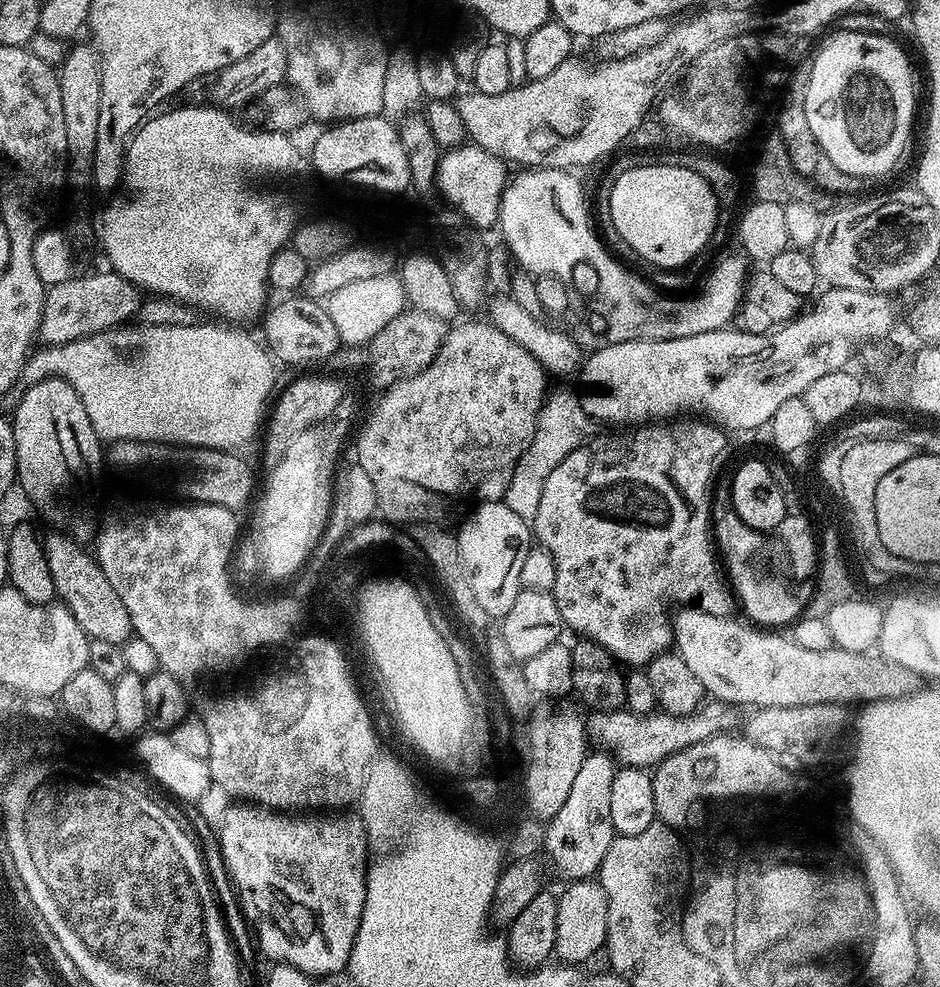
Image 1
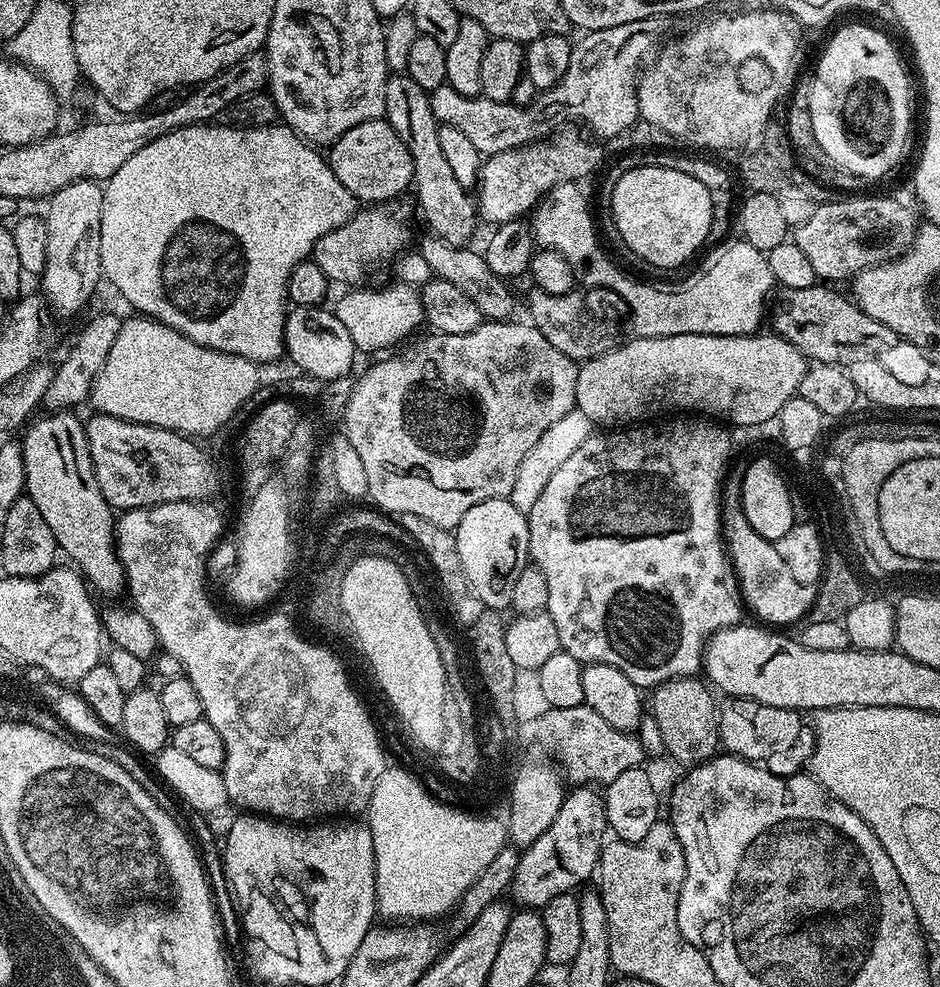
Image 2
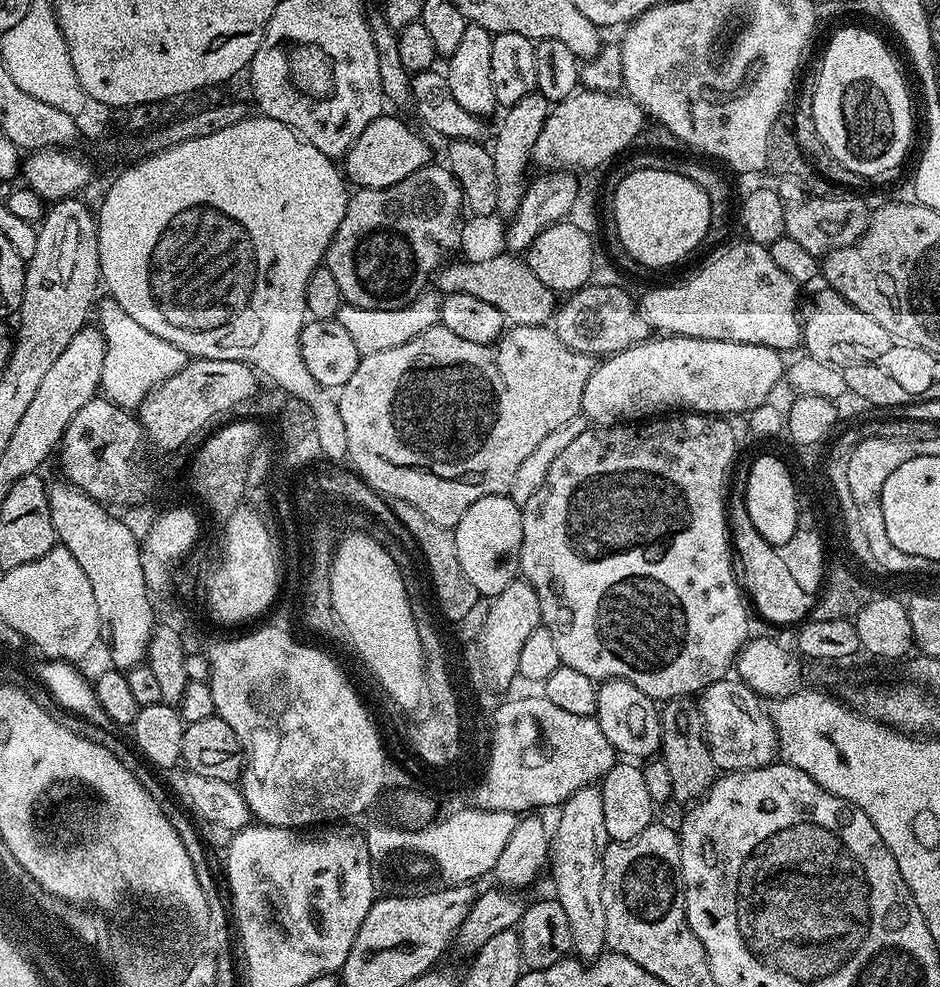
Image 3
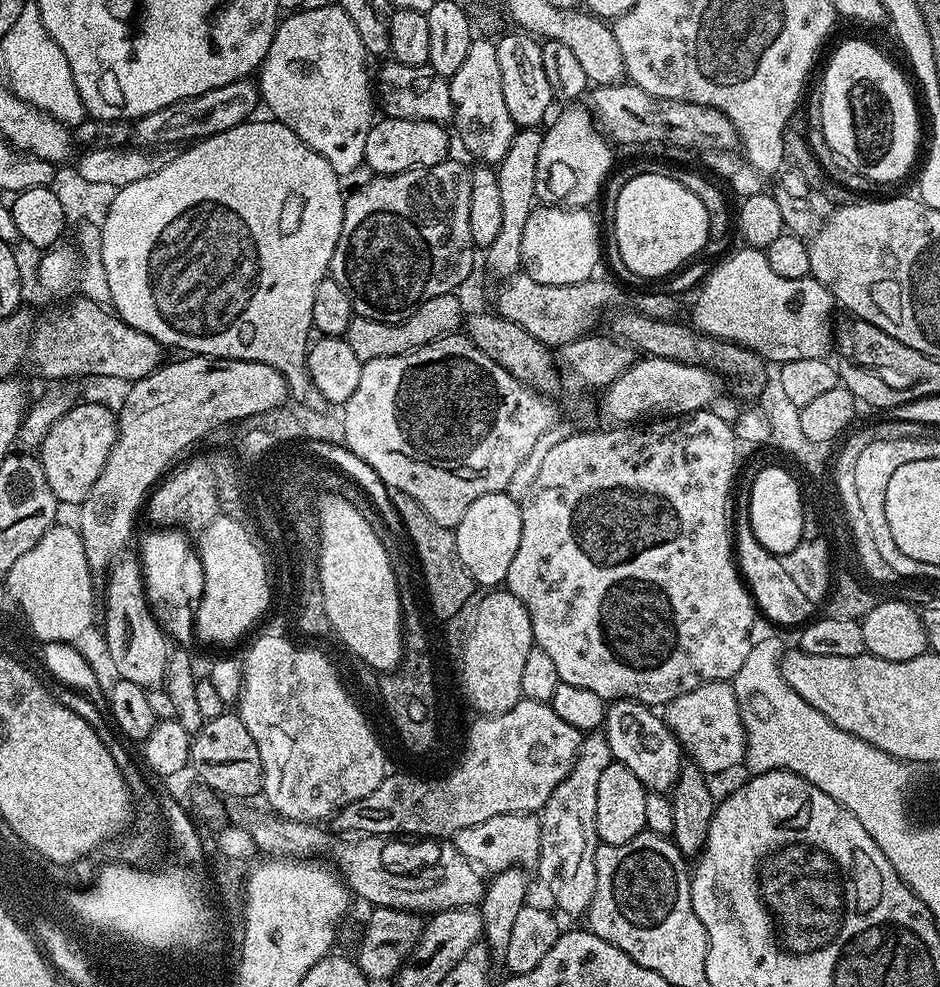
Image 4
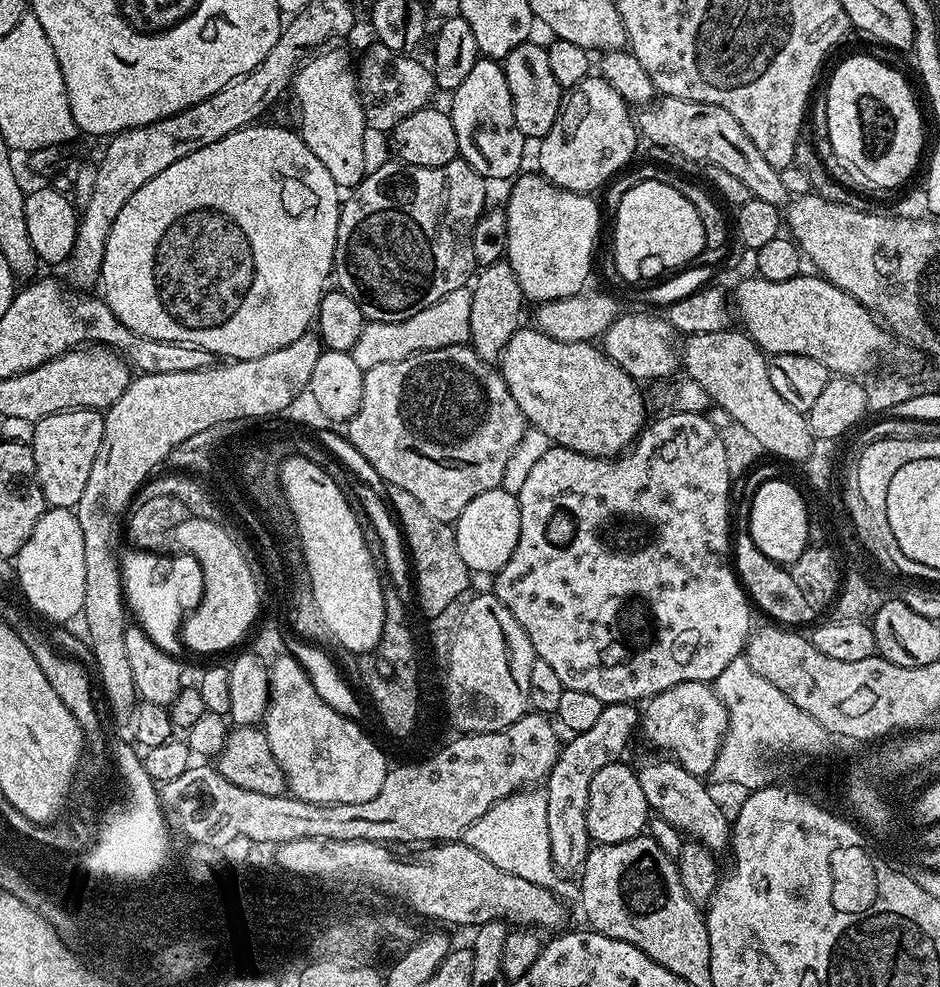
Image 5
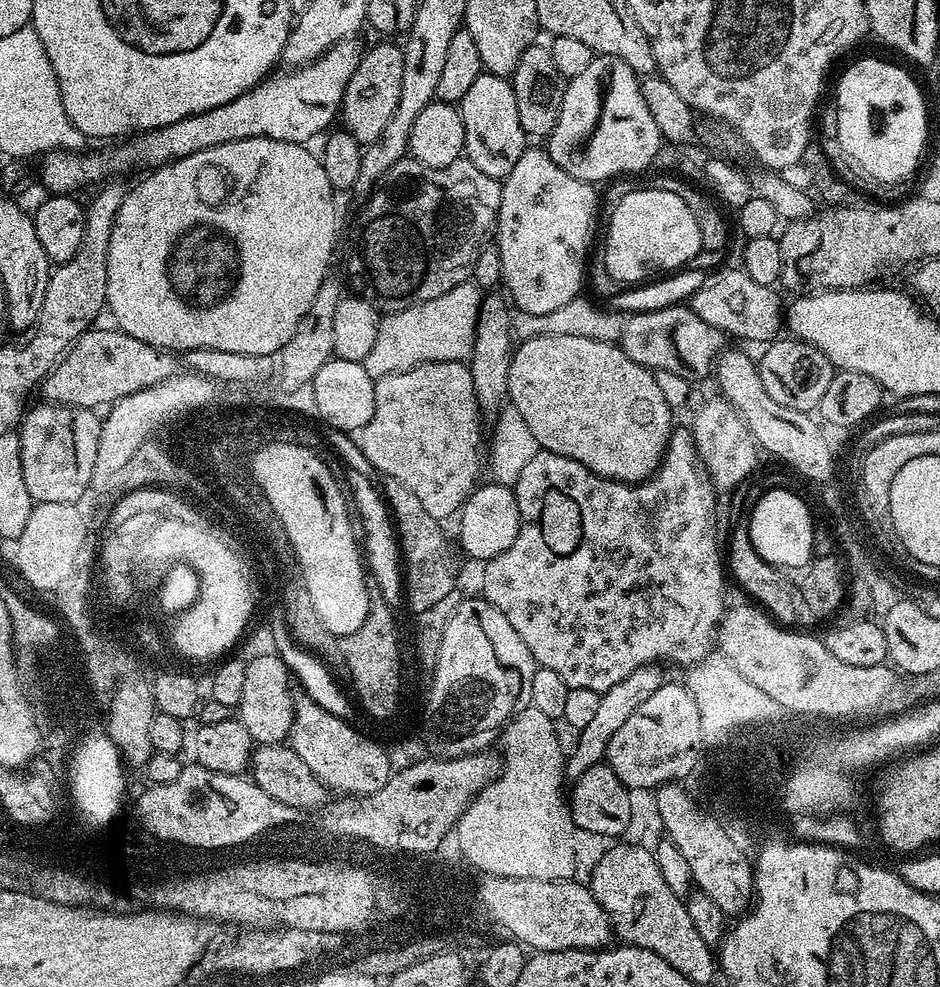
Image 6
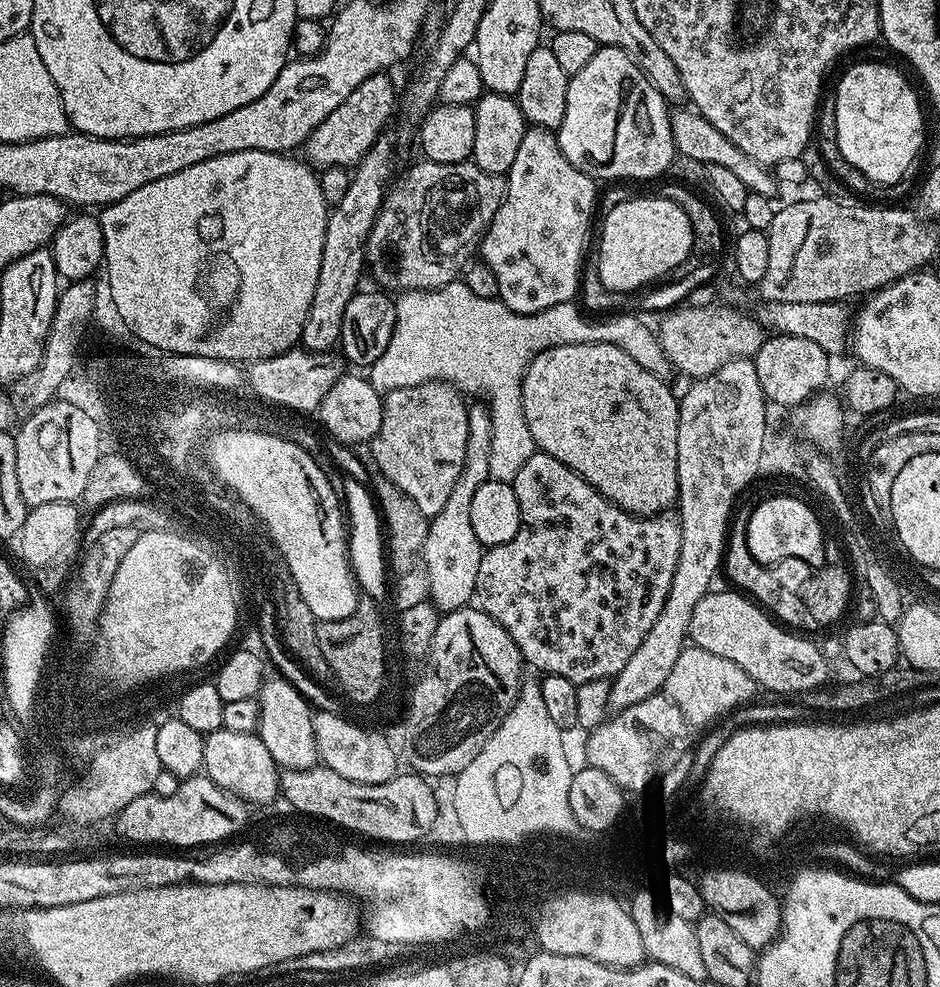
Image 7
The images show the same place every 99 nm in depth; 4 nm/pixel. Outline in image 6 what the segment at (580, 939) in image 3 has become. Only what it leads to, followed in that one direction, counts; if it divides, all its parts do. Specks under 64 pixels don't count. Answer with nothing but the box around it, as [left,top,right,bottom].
[566,666,666,782]

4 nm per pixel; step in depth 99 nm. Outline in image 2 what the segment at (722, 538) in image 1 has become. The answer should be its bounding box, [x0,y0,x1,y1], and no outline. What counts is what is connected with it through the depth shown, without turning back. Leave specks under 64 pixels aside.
[720,459,816,626]

